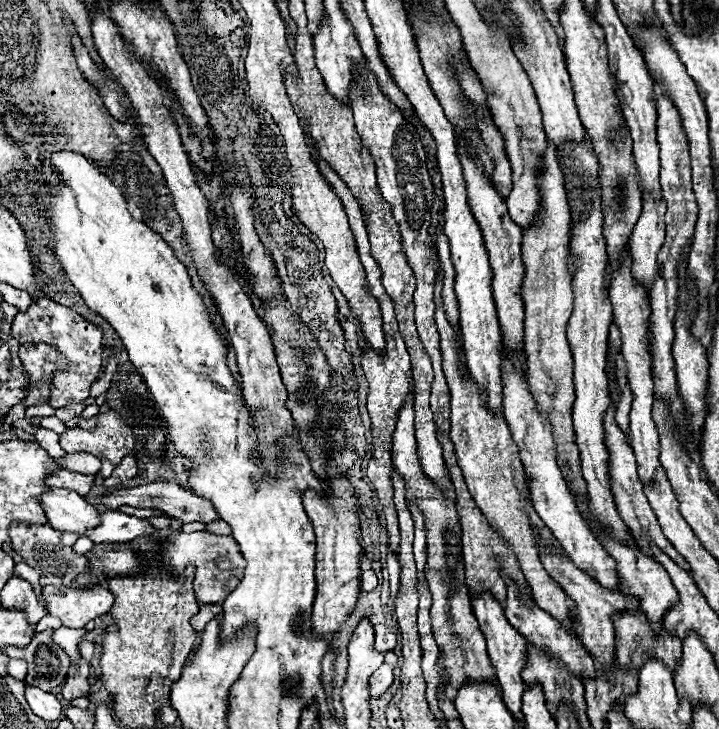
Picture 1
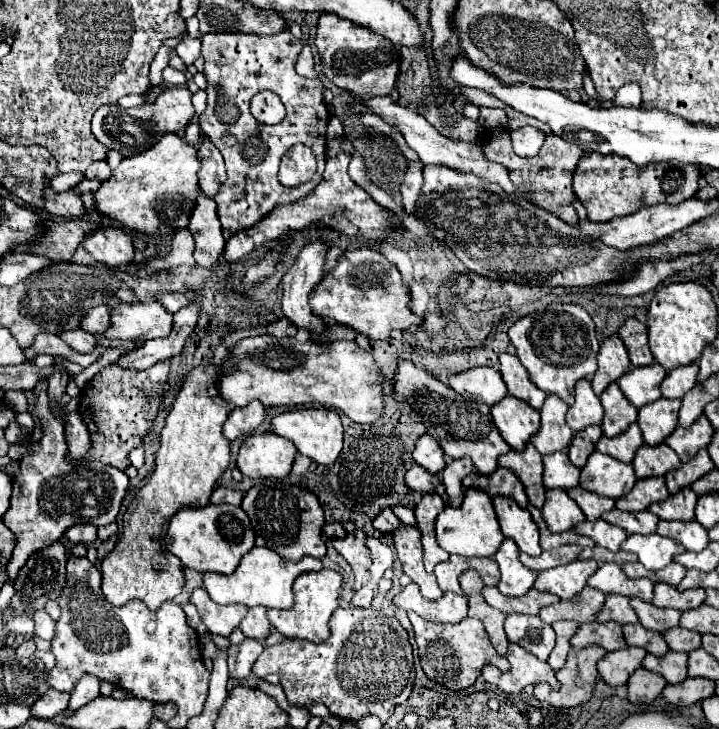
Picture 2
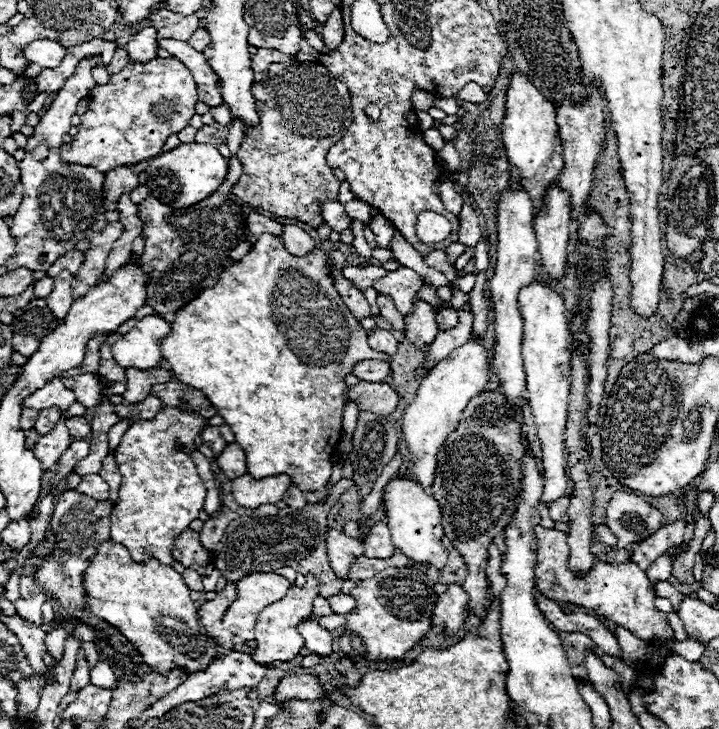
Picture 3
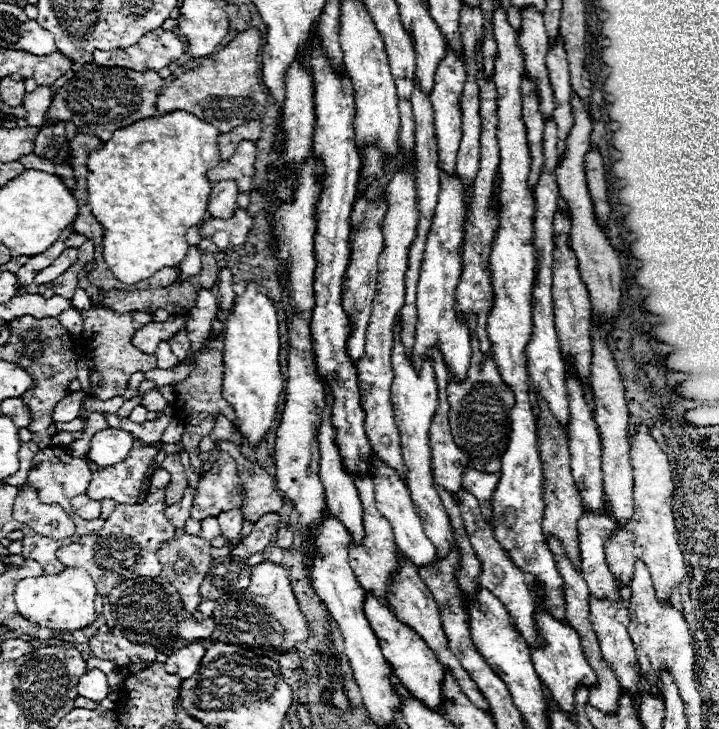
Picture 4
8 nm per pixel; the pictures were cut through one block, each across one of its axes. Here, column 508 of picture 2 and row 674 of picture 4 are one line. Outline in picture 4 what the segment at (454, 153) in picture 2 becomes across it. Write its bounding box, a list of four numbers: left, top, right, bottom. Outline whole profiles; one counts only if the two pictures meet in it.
[164,644,206,678]

